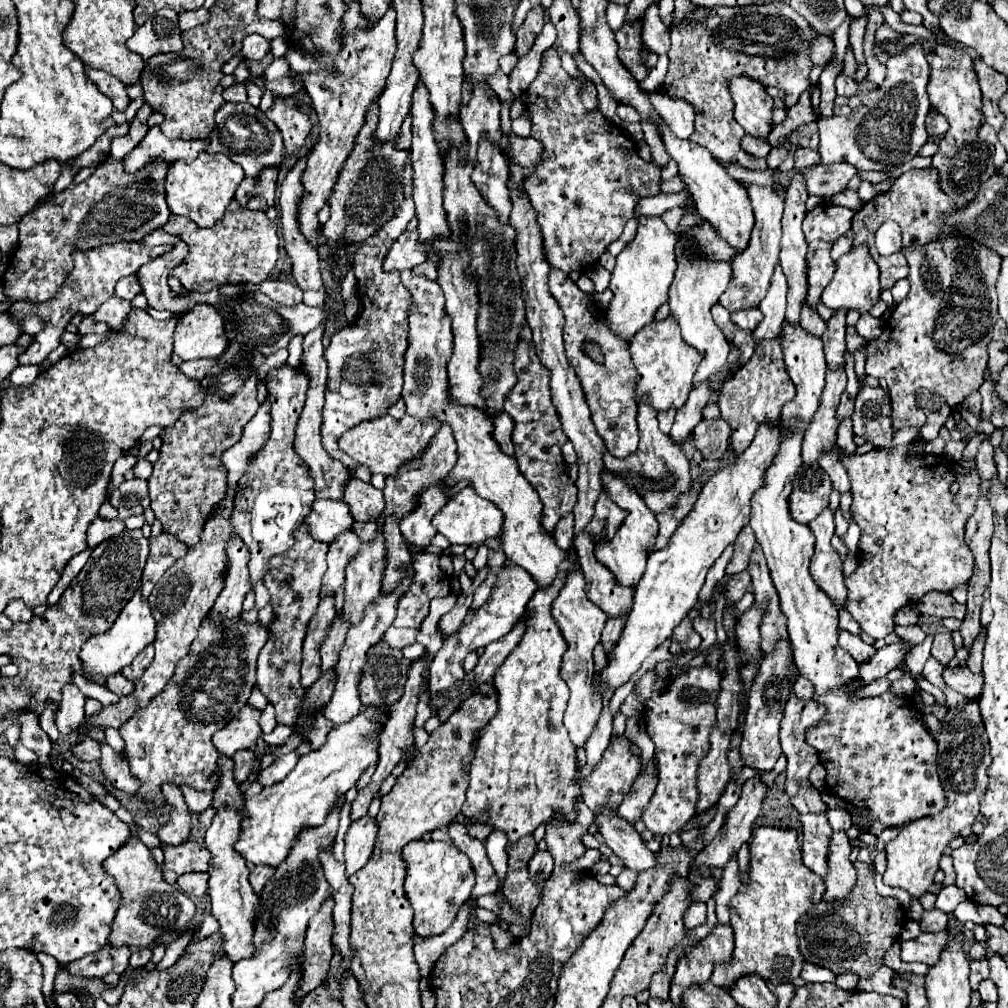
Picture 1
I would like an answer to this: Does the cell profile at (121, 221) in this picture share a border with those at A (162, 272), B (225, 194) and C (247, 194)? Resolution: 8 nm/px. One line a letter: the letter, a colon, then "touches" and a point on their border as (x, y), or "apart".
A: touches (150, 233)
B: touches (165, 190)
C: apart

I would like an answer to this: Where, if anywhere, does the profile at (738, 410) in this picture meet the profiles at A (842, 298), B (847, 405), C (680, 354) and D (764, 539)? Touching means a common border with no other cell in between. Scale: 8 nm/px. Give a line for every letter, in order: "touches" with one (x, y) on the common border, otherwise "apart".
A: apart
B: apart
C: apart
D: touches (788, 374)

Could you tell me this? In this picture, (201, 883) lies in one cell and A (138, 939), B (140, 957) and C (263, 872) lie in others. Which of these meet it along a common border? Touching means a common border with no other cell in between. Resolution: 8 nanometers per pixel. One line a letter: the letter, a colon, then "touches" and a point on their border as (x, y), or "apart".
A: touches (182, 891)
B: apart
C: apart

